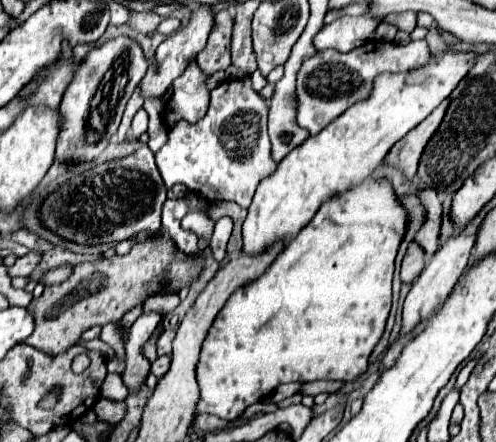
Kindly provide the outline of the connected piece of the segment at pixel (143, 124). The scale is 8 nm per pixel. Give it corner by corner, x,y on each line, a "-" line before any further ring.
141,108
141,110
135,114
135,118
133,118
133,126
131,126
129,140
131,140
131,142
137,142
139,136
141,136
143,132
147,132
147,124
149,124
149,116
147,116
147,112

